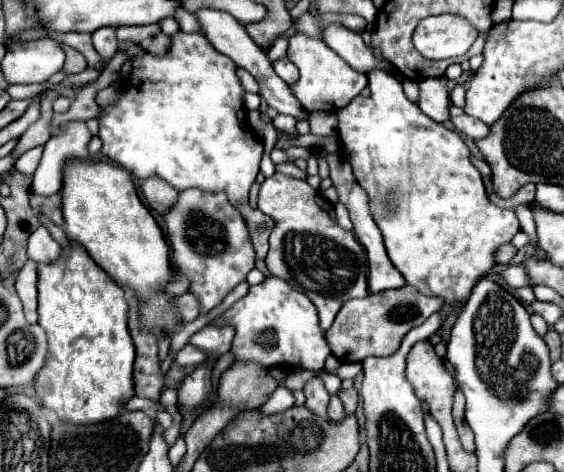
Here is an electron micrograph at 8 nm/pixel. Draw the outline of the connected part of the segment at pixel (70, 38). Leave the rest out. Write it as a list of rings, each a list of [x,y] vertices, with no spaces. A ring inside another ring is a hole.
[[[50,32],[50,36],[52,36],[52,38],[60,38],[60,42],[64,42],[64,44],[68,44],[68,46],[76,48],[78,52],[82,52],[82,54],[86,56],[90,68],[96,68],[98,62],[104,62],[104,60],[100,60],[100,56],[96,54],[96,50],[94,50],[94,46],[92,46],[92,36],[90,36],[90,34],[78,34],[78,32],[54,34],[54,32]]]

